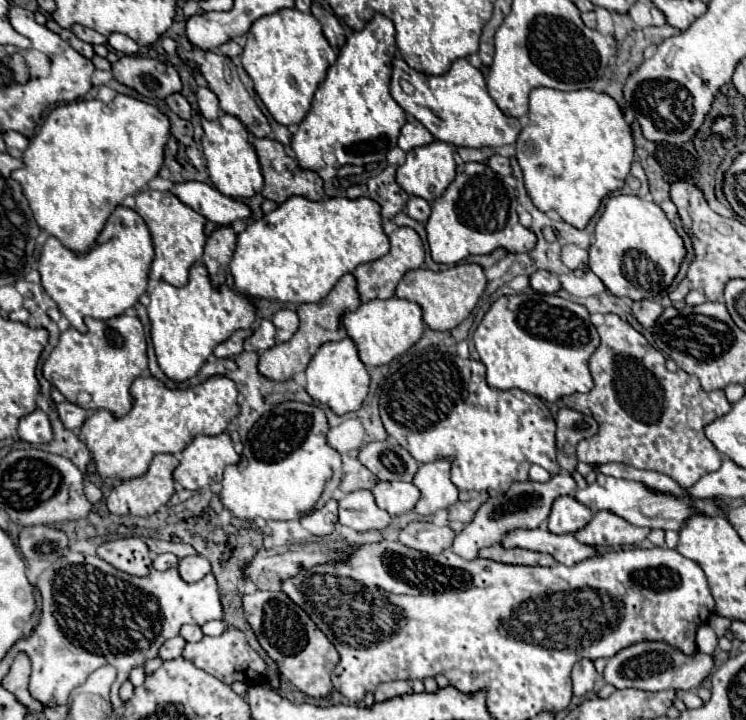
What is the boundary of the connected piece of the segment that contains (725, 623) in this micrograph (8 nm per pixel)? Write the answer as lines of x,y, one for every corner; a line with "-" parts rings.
714,612
714,614
710,616
708,624
714,628
714,632
716,632
718,636
722,636
722,634
730,628
730,618
724,618
724,616
720,616
718,612

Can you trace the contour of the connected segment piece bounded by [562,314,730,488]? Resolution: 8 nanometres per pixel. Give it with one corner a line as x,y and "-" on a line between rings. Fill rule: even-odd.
608,314
604,324
598,326
598,332
602,342
590,358
594,388
588,394
562,398
564,406
590,414
598,422
598,432
578,442
578,460
596,466
622,462
634,468
662,472
682,488
690,488
706,472
718,470
722,458
704,436
704,426
730,410
724,392
706,392
696,376
684,370
666,370
664,356
616,314
-
614,382
624,382
624,406
618,400

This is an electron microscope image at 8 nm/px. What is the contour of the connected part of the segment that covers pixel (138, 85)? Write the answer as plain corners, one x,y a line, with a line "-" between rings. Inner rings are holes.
122,56
112,66
112,74
120,84
156,100
164,100
170,92
182,90
182,82
172,64
146,56

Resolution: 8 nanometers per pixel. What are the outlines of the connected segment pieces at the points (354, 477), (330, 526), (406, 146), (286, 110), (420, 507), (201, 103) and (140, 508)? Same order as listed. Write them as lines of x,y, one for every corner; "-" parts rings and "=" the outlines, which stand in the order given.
362,466
358,472
348,472
348,474
342,478
340,490
342,490
344,494
350,494
350,492
354,492
354,490
362,490
362,488
372,490
376,482
378,482
378,478
376,478
368,468
=
328,500
322,508
312,510
300,518
302,528
312,532
314,536
328,536
334,530
334,524
338,522
338,502
=
410,118
404,126
402,126
402,132
398,136
398,146
404,150
404,152
410,152
412,148
418,148
418,146
426,146
426,144
432,144
434,142
434,136
414,118
=
284,8
258,18
246,36
248,40
242,52
242,66
252,78
258,98
278,124
300,124
310,110
318,84
336,62
336,52
324,38
320,22
312,14
304,14
296,8
=
448,460
420,464
414,476
414,486
422,494
414,506
414,512
422,516
430,516
436,510
448,508
458,500
458,488
450,482
450,462
=
198,88
196,92
196,98
198,98
198,108
200,112
208,118
208,120
214,120
220,116
220,106
218,106
218,98
214,92
210,92
210,88
=
156,454
152,458
152,464
146,474
130,478
130,480
118,480
116,486
110,492
110,498
106,498
106,506
112,514
130,514
130,516
150,516
160,506
164,506
172,492
174,492
174,478
172,472
178,466
178,458
174,454

